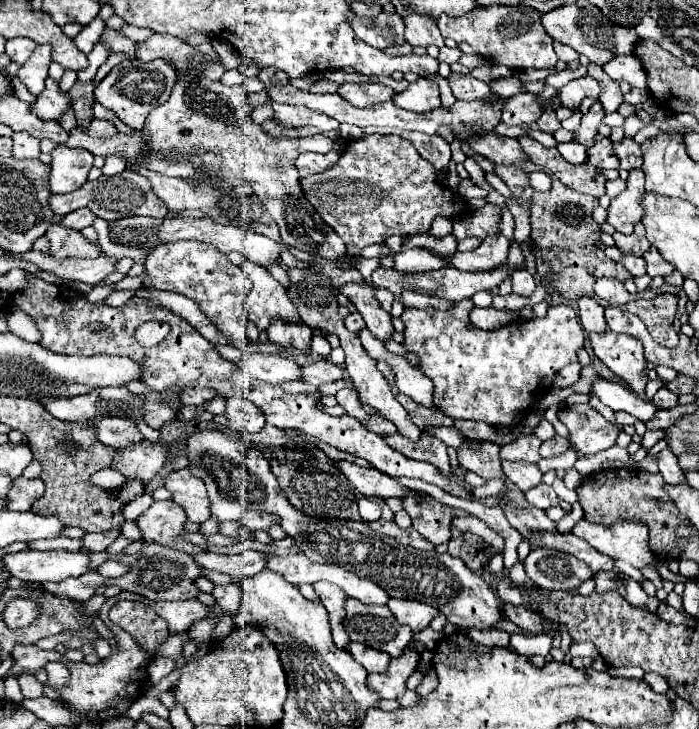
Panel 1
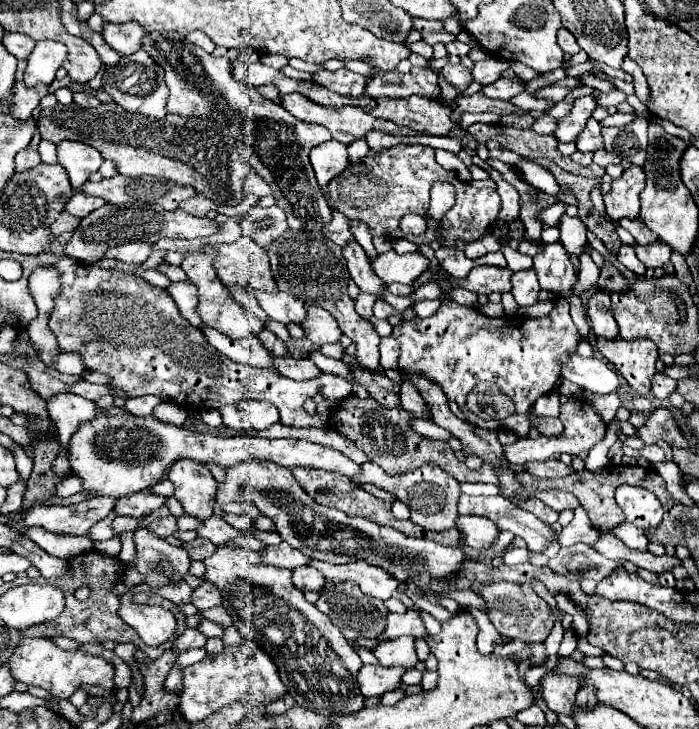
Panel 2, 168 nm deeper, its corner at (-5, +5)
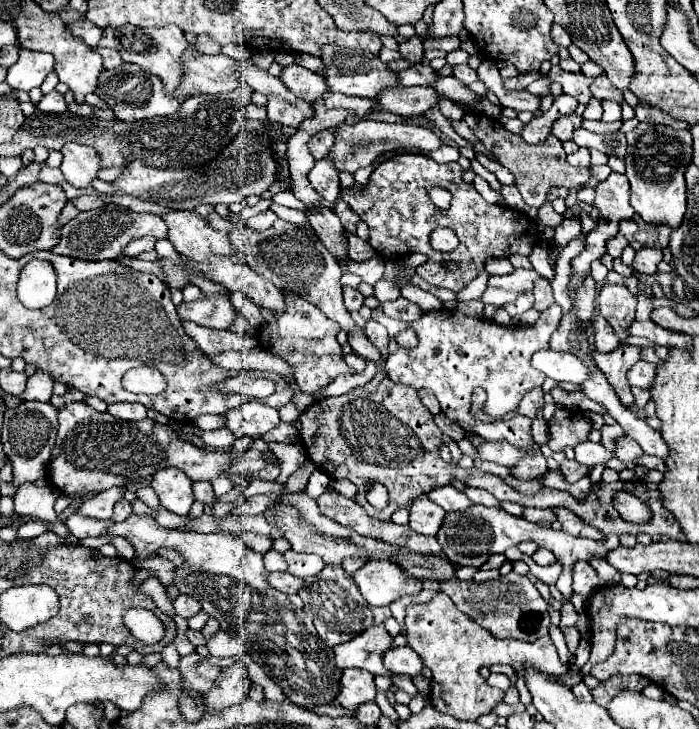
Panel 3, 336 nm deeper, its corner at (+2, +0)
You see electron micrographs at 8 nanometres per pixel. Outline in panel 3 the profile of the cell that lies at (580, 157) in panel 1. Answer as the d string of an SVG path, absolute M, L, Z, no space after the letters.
M579 148L577 152L567 156L567 162L571 166L581 166L581 168L589 168L589 150L587 148Z

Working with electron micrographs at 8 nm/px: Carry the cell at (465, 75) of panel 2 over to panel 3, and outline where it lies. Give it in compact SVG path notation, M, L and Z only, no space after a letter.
M427 60L413 64L411 68L405 68L405 70L397 70L397 82L401 86L429 86L437 78L439 76L431 70Z

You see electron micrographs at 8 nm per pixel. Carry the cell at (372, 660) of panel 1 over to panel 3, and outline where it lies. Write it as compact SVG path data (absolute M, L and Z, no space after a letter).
M401 646L401 648L389 648L385 652L385 668L393 674L409 674L409 676L417 676L423 670L423 660L419 658L417 652L413 652L409 646Z

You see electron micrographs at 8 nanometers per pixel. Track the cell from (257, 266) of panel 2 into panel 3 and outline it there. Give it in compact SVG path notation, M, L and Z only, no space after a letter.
M169 210L161 218L169 228L167 238L179 254L197 258L197 262L209 254L237 254L229 246L229 236L213 230L195 210Z

